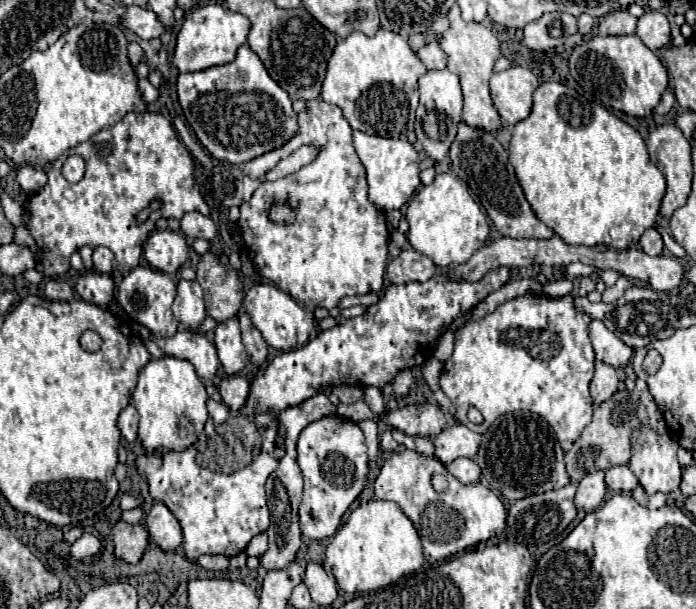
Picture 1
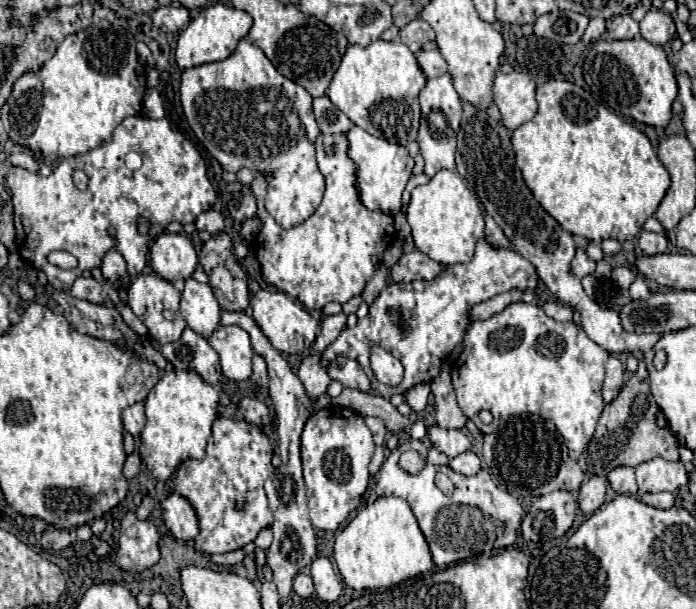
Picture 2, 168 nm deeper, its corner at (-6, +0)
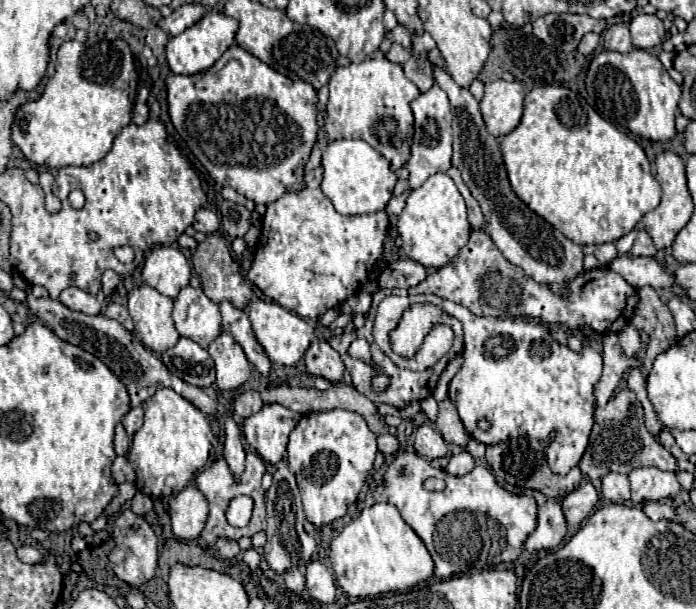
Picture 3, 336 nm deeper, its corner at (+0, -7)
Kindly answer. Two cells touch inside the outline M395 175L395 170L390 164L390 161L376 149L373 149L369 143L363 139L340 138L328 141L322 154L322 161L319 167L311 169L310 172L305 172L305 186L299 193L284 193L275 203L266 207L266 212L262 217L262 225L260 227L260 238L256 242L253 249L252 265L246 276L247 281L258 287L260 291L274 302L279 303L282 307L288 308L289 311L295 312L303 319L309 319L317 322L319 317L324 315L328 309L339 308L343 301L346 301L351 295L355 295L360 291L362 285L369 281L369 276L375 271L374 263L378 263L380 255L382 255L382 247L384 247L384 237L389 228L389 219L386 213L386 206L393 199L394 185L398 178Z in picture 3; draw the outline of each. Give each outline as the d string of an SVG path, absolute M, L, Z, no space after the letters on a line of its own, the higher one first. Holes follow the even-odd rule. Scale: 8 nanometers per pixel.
M340 138L328 141L322 154L322 192L341 215L373 215L385 210L393 199L398 178L390 161L363 139Z
M322 165L311 169L310 172L305 172L305 186L302 191L299 191L299 193L284 193L275 203L266 207L266 212L262 217L262 225L260 227L260 238L253 249L253 262L246 276L247 281L249 281L251 285L258 287L266 298L274 300L274 302L279 303L282 307L288 308L291 312L295 312L295 314L303 317L303 319L309 319L314 322L317 322L319 317L324 315L328 309L339 308L343 301L346 301L351 295L353 296L359 292L362 285L369 281L369 276L372 275L376 269L374 263L376 263L376 261L380 263L378 259L381 261L380 255L383 254L384 237L387 237L386 231L388 231L389 228L389 219L386 210L378 211L373 215L346 216L338 213L332 201L322 192L321 183L323 175Z

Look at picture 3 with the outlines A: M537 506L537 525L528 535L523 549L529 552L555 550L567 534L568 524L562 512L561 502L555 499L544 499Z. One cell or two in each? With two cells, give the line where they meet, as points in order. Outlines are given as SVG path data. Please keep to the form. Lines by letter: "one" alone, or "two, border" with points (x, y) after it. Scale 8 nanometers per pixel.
A: one

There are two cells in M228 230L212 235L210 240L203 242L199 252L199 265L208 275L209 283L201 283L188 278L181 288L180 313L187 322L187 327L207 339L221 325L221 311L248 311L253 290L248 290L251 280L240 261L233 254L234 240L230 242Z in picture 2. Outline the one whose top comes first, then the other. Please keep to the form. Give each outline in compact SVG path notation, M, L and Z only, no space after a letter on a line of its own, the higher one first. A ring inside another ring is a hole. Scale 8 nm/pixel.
M228 230L212 235L210 240L203 242L199 252L199 265L208 275L210 286L214 297L218 300L221 311L248 311L253 290L248 290L248 283L251 280L247 277L246 271L240 261L233 254L234 240L230 242Z
M188 278L181 286L180 313L187 327L207 339L221 325L221 309L210 283Z

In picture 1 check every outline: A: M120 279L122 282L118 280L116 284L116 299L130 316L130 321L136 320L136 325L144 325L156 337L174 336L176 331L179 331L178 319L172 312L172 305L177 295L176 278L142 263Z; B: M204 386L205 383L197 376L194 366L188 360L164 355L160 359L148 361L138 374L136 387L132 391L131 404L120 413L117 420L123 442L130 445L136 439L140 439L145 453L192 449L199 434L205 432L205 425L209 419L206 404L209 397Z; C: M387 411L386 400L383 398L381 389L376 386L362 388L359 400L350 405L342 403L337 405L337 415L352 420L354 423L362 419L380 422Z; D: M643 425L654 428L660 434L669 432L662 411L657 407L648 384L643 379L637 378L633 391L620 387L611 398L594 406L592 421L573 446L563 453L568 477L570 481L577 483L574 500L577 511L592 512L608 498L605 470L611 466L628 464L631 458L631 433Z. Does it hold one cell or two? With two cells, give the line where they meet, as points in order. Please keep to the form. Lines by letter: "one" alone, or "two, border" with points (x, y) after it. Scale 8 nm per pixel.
A: one
B: two, border (131, 404), (135, 407), (139, 416), (137, 438)
C: two, border (362, 395), (369, 409), (381, 418)
D: two, border (604, 471), (602, 469), (589, 471), (578, 483)

